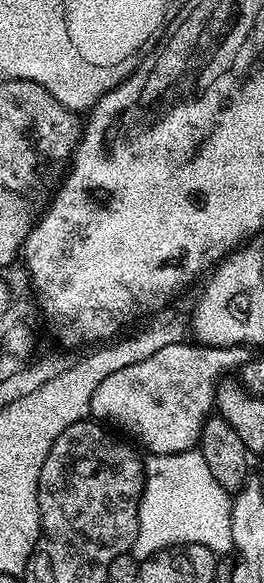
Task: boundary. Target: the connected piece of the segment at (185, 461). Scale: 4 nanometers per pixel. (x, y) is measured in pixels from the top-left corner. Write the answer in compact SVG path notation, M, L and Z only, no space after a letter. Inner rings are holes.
M199 450L166 454L165 456L149 455L144 463L144 493L138 499L138 534L132 543L131 555L137 561L147 560L161 548L170 548L178 544L197 544L206 546L211 552L228 554L233 551L230 518L232 517L232 500L230 494L210 474L210 466L206 466L206 458L202 458Z

